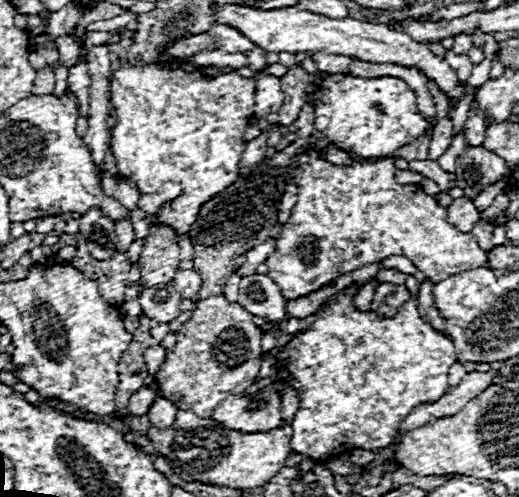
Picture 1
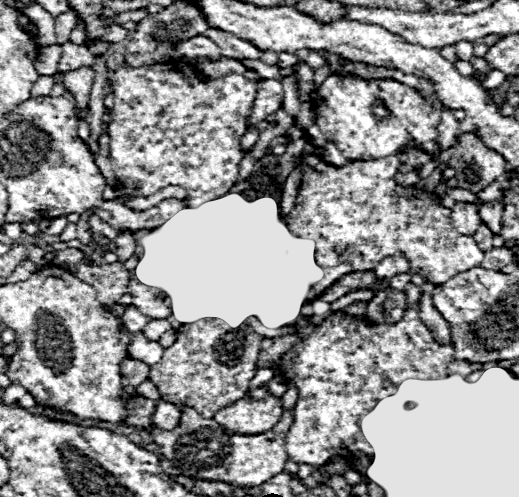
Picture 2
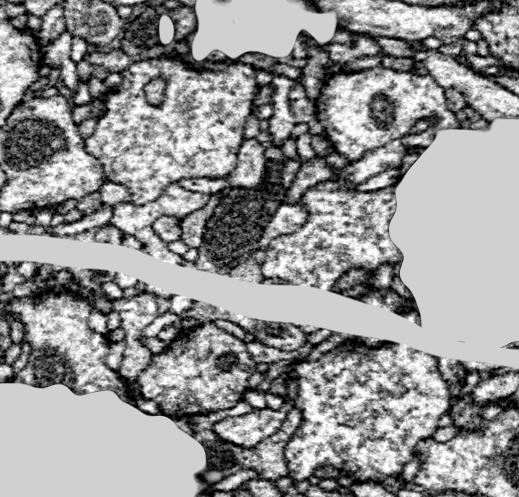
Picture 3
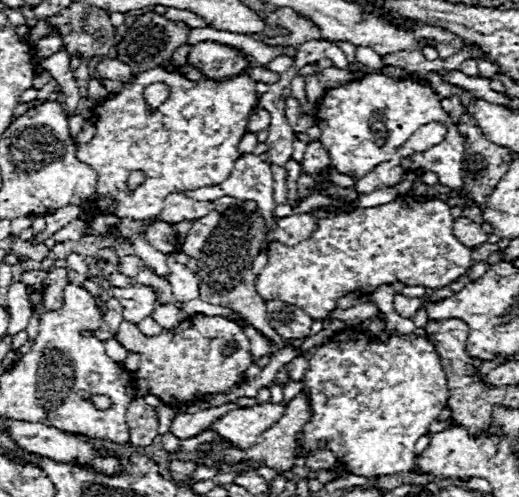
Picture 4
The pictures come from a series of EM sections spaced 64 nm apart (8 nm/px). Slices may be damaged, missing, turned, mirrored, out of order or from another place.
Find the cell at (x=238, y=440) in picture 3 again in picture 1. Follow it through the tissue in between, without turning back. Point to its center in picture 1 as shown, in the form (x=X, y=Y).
(x=258, y=410)

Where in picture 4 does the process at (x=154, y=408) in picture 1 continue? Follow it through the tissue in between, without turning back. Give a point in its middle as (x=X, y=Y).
(x=186, y=425)

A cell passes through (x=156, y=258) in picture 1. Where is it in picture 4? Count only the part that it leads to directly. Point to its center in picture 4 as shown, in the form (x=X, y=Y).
(x=163, y=237)

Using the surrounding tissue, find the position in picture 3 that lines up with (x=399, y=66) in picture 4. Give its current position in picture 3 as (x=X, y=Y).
(x=401, y=55)

